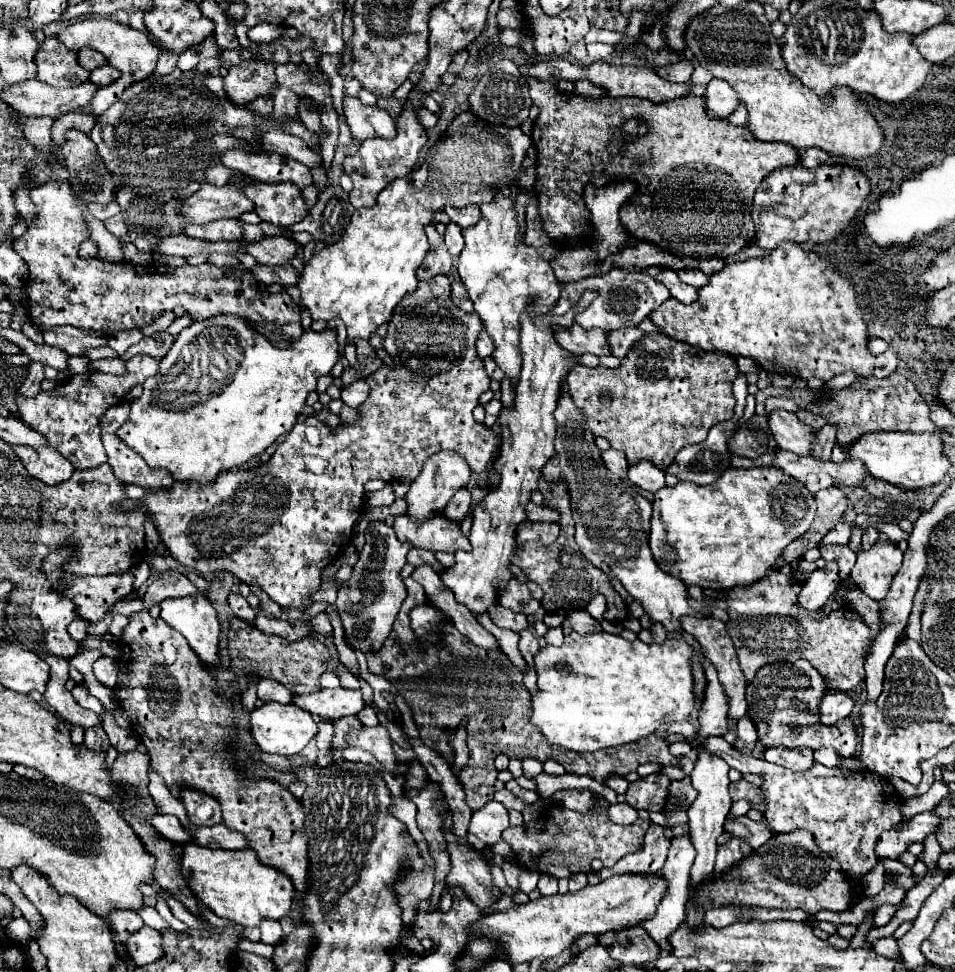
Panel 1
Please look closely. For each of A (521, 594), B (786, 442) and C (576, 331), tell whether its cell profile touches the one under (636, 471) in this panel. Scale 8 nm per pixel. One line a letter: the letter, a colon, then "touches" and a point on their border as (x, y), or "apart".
A: apart
B: apart
C: apart

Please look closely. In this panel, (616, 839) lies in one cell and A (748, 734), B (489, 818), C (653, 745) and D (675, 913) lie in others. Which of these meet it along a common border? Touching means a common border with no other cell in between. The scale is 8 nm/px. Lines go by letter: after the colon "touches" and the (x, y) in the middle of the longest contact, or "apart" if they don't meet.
A: apart
B: touches (503, 832)
C: apart
D: apart

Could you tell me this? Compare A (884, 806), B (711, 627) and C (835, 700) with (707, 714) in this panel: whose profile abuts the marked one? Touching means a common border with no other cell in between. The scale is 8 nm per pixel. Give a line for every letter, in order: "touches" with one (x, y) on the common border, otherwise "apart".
A: touches (708, 738)
B: touches (721, 683)
C: apart

